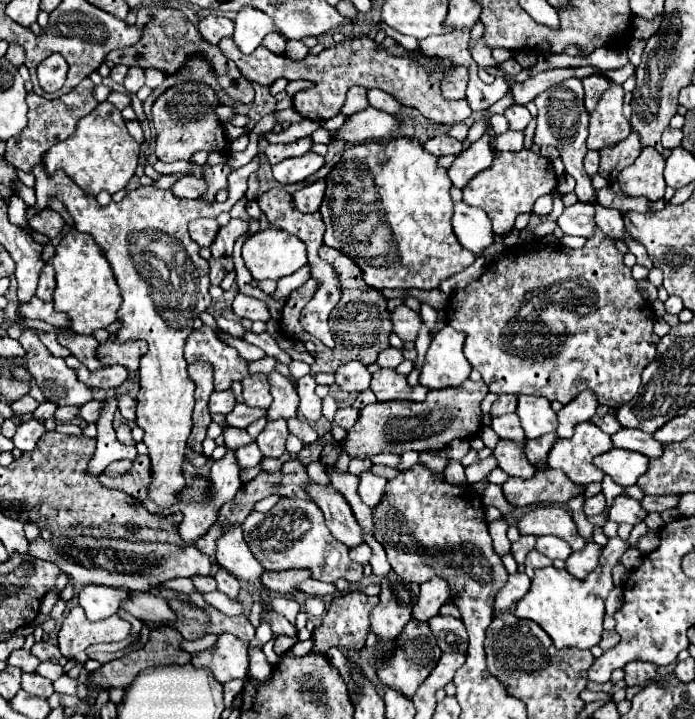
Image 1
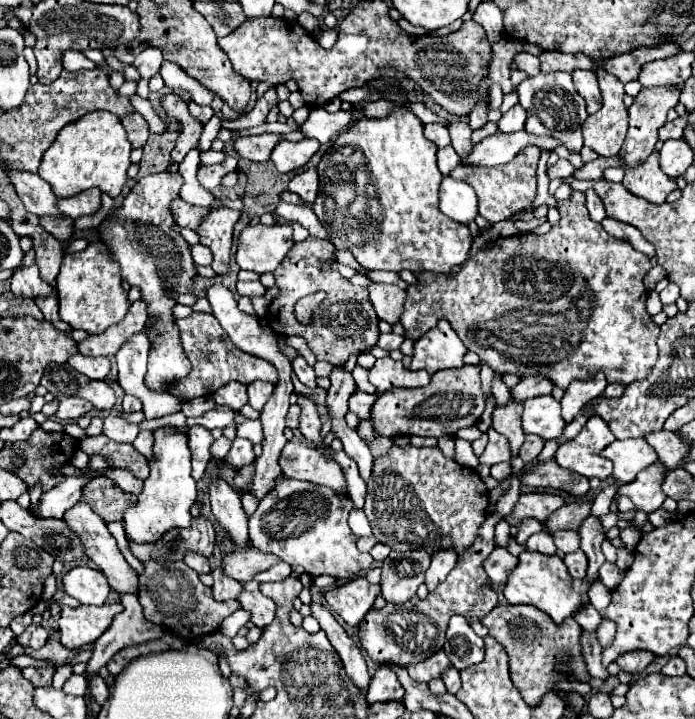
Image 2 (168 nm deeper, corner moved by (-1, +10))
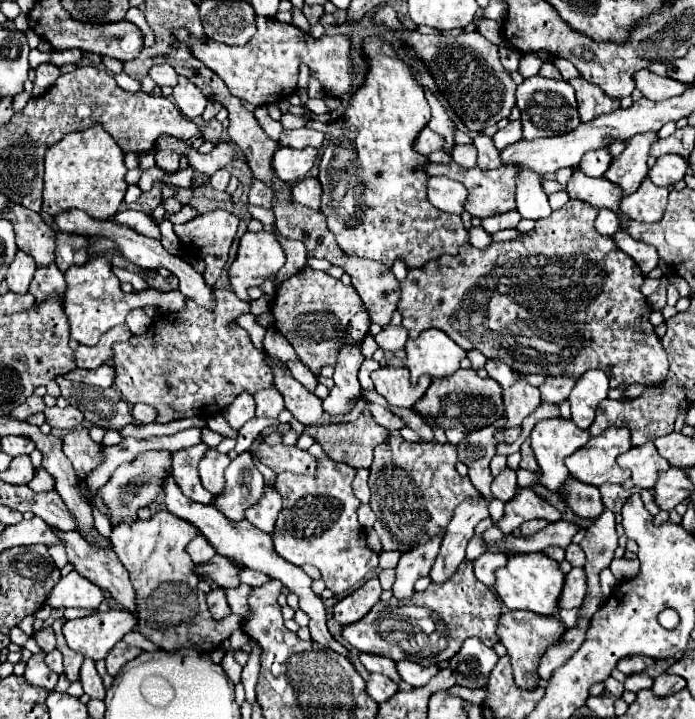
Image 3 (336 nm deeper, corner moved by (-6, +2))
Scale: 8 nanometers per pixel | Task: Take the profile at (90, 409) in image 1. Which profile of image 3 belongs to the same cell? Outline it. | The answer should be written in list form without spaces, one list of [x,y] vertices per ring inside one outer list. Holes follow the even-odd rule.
[[[51,407],[51,409],[45,409],[45,417],[47,417],[47,423],[55,429],[63,429],[63,431],[71,431],[75,427],[79,427],[85,417],[83,413],[77,409],[77,407],[65,407],[65,409],[59,409],[59,407]]]

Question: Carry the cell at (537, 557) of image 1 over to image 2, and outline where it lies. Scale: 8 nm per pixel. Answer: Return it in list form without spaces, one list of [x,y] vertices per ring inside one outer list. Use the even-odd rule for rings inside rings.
[[[546,531],[534,533],[534,535],[528,539],[526,547],[532,549],[532,551],[538,551],[538,553],[544,553],[544,555],[554,555],[554,553],[556,553],[554,539],[552,539],[552,535],[546,533]]]

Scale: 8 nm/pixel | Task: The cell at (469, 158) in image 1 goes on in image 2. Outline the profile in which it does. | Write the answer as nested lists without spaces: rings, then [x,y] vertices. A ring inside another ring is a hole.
[[[518,131],[512,135],[498,133],[498,135],[482,139],[478,145],[474,145],[472,153],[468,155],[468,159],[464,163],[466,165],[496,167],[496,165],[512,161],[528,145],[534,145],[540,151],[554,151],[560,143],[554,137],[538,137],[538,135],[530,135],[526,131]]]

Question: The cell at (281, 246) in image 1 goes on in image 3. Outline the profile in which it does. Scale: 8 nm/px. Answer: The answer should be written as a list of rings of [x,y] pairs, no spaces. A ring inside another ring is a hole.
[[[247,231],[239,241],[237,259],[229,267],[229,281],[231,281],[237,296],[242,301],[250,303],[251,299],[246,298],[248,296],[247,287],[261,285],[265,279],[273,279],[283,265],[285,265],[285,251],[283,251],[283,247],[279,245],[279,241],[275,239],[273,233],[267,233],[267,231],[251,233],[251,231]]]

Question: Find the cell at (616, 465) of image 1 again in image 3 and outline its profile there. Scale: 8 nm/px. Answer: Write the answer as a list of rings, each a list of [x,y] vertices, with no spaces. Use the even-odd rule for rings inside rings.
[[[653,443],[631,447],[627,453],[617,457],[617,465],[631,471],[631,483],[637,489],[651,489],[657,481],[657,473],[669,469],[669,461],[663,459]]]

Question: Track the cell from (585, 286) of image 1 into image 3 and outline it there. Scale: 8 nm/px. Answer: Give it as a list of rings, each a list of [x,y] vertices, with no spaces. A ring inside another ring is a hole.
[[[569,199],[567,205],[559,211],[553,211],[551,217],[547,219],[539,219],[535,229],[531,233],[527,233],[523,239],[513,239],[513,241],[503,241],[503,243],[491,243],[485,249],[477,249],[473,245],[465,245],[459,249],[457,257],[441,257],[441,261],[433,261],[429,265],[425,265],[425,269],[409,269],[407,279],[401,283],[401,301],[399,301],[399,313],[403,315],[403,327],[409,331],[409,337],[415,339],[419,337],[421,331],[425,329],[441,329],[445,331],[459,347],[463,347],[465,351],[477,349],[481,351],[487,359],[493,361],[503,361],[507,363],[515,373],[521,375],[549,375],[549,377],[575,377],[579,379],[585,371],[589,369],[601,369],[607,373],[607,377],[611,379],[611,383],[615,385],[629,385],[629,383],[639,383],[643,387],[651,387],[651,385],[659,385],[667,379],[667,353],[661,345],[661,339],[655,335],[655,327],[649,323],[649,315],[651,309],[647,305],[645,295],[641,293],[641,285],[645,281],[645,275],[641,273],[641,269],[637,267],[637,263],[623,253],[621,249],[615,247],[611,237],[599,235],[595,231],[595,217],[597,217],[599,209],[593,209],[593,205],[585,203],[585,201],[577,201],[577,199]]]

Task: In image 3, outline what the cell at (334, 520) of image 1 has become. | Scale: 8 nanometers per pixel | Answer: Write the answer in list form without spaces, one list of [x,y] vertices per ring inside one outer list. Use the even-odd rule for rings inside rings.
[[[263,443],[257,451],[261,463],[271,467],[277,475],[279,473],[295,473],[295,475],[309,475],[317,473],[317,459],[309,451],[301,451],[299,447],[287,445],[267,445]]]

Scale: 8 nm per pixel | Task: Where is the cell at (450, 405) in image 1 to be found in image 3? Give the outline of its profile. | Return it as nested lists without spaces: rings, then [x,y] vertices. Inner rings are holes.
[[[459,369],[449,379],[433,379],[425,397],[421,397],[417,405],[413,405],[413,411],[445,431],[459,429],[463,433],[473,433],[503,417],[501,387],[497,387],[493,379],[481,379],[475,369]]]

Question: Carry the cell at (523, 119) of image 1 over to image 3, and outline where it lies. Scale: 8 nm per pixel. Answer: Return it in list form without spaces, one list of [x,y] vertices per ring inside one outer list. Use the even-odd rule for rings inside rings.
[[[509,121],[507,127],[499,129],[495,135],[493,135],[493,141],[495,141],[495,147],[497,149],[503,149],[505,145],[511,145],[515,141],[523,139],[523,127],[521,127],[521,121]]]

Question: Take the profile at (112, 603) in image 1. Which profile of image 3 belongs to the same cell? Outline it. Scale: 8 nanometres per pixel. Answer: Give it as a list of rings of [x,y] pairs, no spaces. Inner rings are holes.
[[[77,571],[61,577],[59,583],[51,589],[47,597],[49,607],[81,607],[81,609],[97,609],[105,599],[103,591],[93,585],[89,579],[81,577]]]

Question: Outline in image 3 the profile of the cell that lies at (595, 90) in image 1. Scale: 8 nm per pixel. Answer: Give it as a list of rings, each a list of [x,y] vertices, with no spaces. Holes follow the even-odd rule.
[[[575,77],[569,83],[575,87],[581,121],[591,121],[591,119],[595,119],[599,115],[613,113],[613,111],[617,111],[621,107],[619,101],[613,101],[613,99],[605,97],[601,87],[585,81],[583,77]]]

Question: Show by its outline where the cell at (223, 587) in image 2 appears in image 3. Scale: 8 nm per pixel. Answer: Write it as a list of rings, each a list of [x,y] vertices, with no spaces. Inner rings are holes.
[[[217,587],[207,595],[207,605],[209,605],[209,611],[213,613],[213,619],[223,619],[231,613],[229,603],[225,599],[225,589],[223,587]]]

